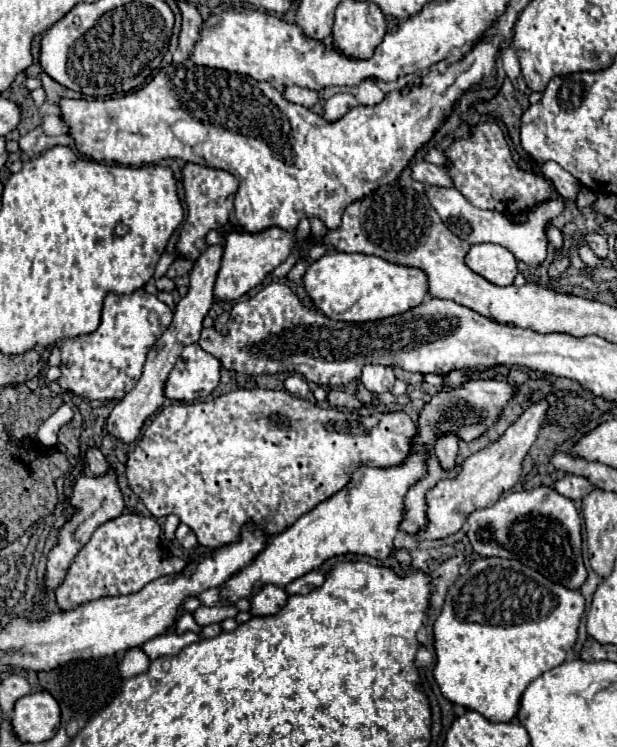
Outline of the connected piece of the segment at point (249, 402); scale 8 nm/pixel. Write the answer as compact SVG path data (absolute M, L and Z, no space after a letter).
M256 388L256 390L232 390L224 396L218 396L214 400L208 402L194 402L194 404L170 404L166 406L154 420L152 424L146 428L142 440L136 444L136 448L128 454L128 462L126 462L126 478L128 484L132 488L132 492L144 502L144 506L148 506L148 510L158 518L158 516L168 516L168 514L176 514L180 518L180 522L184 522L198 538L198 542L206 548L218 548L230 542L236 542L240 536L240 528L244 522L254 520L260 524L266 524L266 528L272 534L280 534L284 528L288 528L290 524L294 524L302 514L310 512L318 502L324 502L326 498L330 498L332 494L336 494L340 488L344 488L352 476L352 472L358 466L378 466L378 468L388 468L388 466L396 466L400 464L410 450L410 438L416 434L416 426L414 422L406 416L406 412L378 412L372 416L360 416L358 412L346 412L346 410L338 410L338 408L330 408L330 406L318 406L312 404L304 398L292 396L286 390L266 390L266 388Z

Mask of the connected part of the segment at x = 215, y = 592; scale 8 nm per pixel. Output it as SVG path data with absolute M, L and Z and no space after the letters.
M210 588L206 592L202 592L198 596L198 600L204 604L204 606L222 606L220 604L220 590L218 588Z

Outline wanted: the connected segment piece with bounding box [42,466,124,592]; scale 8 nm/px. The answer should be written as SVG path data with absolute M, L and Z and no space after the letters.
M110 466L110 468L112 468L112 472L106 472L104 476L80 476L76 480L74 496L70 498L70 504L74 506L74 514L70 516L70 520L66 520L62 524L62 528L58 528L56 544L48 552L42 592L56 590L64 582L64 576L66 576L66 572L68 572L74 556L90 540L90 536L94 534L94 530L100 524L104 524L104 522L108 522L108 520L112 520L112 518L116 518L116 516L120 516L124 512L124 496L122 496L122 490L118 486L116 468L114 466Z

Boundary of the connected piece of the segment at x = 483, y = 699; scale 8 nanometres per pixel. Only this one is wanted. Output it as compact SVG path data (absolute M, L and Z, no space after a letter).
M478 558L448 590L442 614L434 622L434 678L440 692L450 702L476 710L492 722L514 720L528 684L572 656L584 608L580 590L564 588L518 560Z

